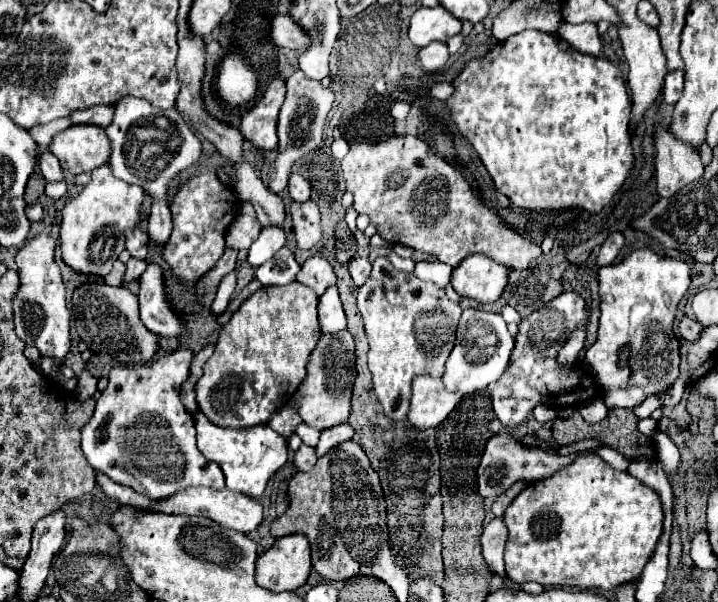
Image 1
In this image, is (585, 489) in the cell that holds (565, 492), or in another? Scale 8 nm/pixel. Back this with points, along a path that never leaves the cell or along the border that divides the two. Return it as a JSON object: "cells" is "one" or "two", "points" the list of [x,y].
{"cells":"one","points":[[575,486]]}

